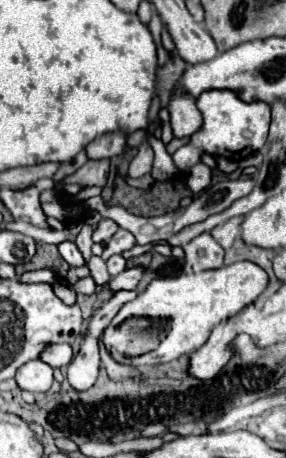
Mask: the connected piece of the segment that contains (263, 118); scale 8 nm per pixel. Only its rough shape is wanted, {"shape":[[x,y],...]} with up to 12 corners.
{"shape":[[238,92],[198,96],[202,130],[172,158],[192,166],[192,150],[244,158],[268,140],[270,106]]}

